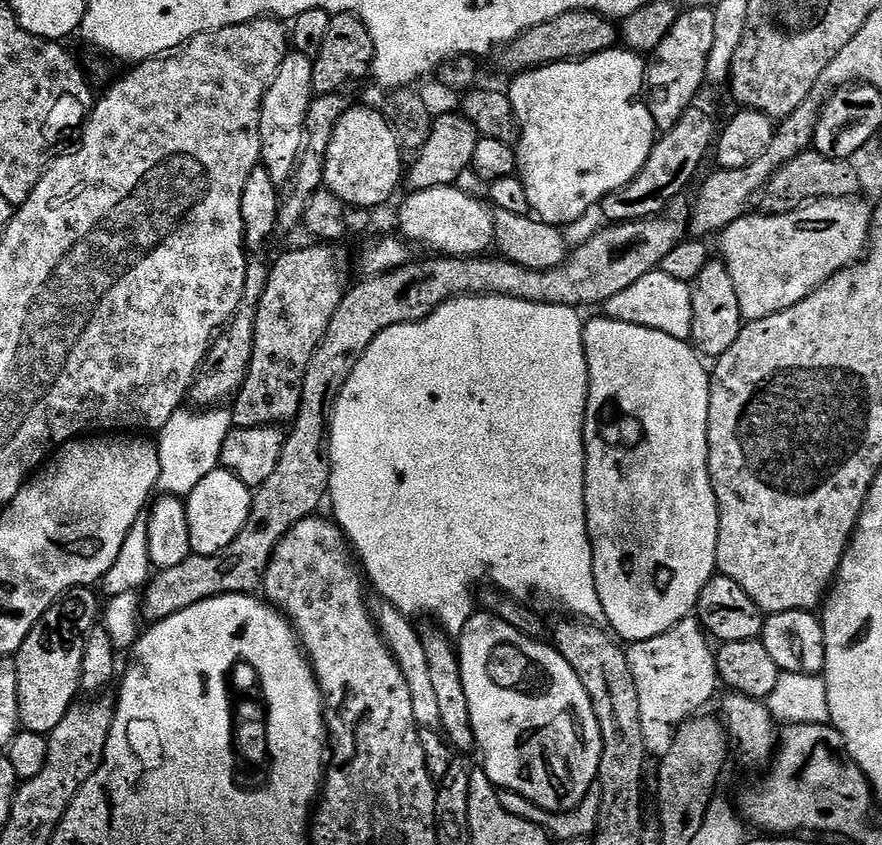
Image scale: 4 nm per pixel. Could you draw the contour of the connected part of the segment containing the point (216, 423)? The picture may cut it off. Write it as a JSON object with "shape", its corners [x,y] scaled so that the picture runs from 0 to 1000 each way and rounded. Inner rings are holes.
{"shape":[[[204,482],[193,495],[193,499],[188,499],[188,504],[181,507],[179,520],[176,522],[181,548],[178,579],[188,587],[213,588],[220,575],[224,575],[224,570],[234,566],[234,561],[249,553],[252,528],[263,512],[264,505],[263,490],[257,482],[235,485]]]}

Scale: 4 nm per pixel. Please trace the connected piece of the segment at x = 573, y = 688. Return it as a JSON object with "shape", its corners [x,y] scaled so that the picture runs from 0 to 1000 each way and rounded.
{"shape":[[[541,723],[528,736],[528,741],[519,749],[519,775],[522,778],[522,792],[524,793],[524,812],[528,812],[528,831],[533,831],[533,854],[540,870],[540,885],[549,893],[546,912],[553,918],[553,923],[563,934],[580,936],[599,946],[608,955],[621,961],[642,961],[651,959],[664,944],[666,936],[671,928],[677,927],[683,902],[683,864],[678,864],[678,850],[673,850],[673,836],[660,812],[655,807],[655,798],[646,789],[646,783],[637,779],[637,774],[625,761],[605,755],[596,755],[583,741],[569,736],[569,731],[559,729],[557,724]]]}

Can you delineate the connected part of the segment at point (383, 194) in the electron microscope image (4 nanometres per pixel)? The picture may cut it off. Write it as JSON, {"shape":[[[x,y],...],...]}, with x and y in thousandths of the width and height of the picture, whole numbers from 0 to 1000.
{"shape":[[[399,125],[392,135],[388,135],[383,149],[379,149],[379,163],[374,163],[367,193],[367,217],[374,226],[383,230],[383,234],[388,234],[391,241],[426,249],[430,241],[438,240],[448,230],[449,221],[456,218],[454,187],[456,187],[455,175],[434,131],[426,129],[425,133],[422,128]]]}

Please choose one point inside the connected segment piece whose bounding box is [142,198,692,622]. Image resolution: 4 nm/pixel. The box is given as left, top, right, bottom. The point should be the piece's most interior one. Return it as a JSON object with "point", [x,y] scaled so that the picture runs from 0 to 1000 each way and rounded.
{"point":[692,309]}

